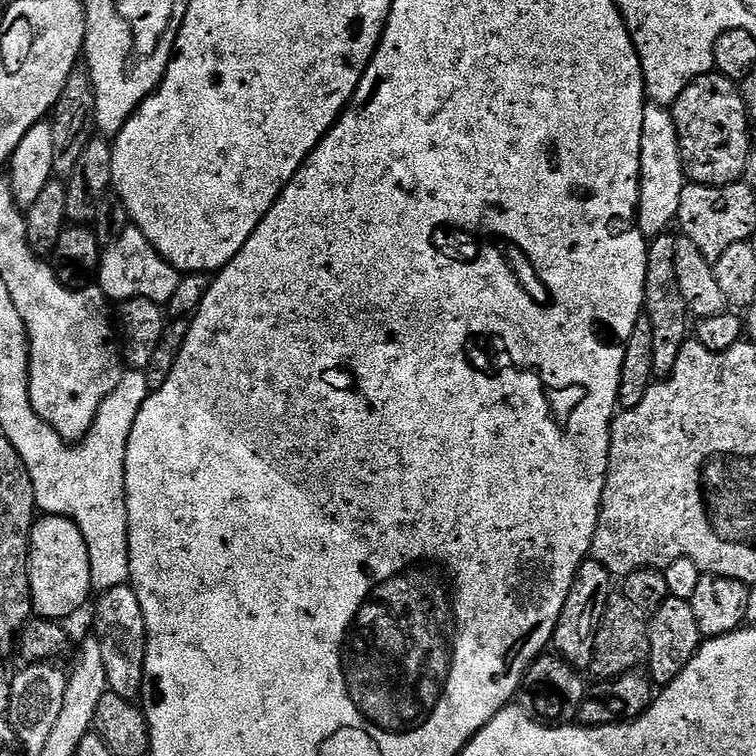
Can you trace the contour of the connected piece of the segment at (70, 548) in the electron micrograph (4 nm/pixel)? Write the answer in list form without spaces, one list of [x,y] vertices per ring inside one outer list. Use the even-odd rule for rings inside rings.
[[[41,515],[36,523],[32,525],[32,547],[28,549],[28,569],[30,570],[30,586],[32,587],[32,611],[41,620],[54,620],[57,622],[67,621],[67,616],[72,616],[88,600],[88,592],[93,591],[92,579],[90,578],[90,558],[86,550],[86,542],[82,538],[82,530],[70,518],[65,516]]]

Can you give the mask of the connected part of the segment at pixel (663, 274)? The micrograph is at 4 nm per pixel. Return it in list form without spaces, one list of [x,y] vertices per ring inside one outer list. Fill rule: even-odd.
[[[675,235],[657,236],[649,243],[646,262],[643,311],[650,318],[650,326],[654,330],[654,373],[660,378],[667,377],[674,370],[674,362],[678,362],[678,354],[690,336],[690,313],[688,303],[682,298],[682,290],[678,286],[675,249]]]

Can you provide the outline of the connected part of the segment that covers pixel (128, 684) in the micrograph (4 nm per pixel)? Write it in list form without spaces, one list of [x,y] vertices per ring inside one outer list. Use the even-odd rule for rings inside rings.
[[[131,586],[111,588],[109,592],[99,593],[98,599],[94,636],[102,646],[102,662],[106,662],[109,689],[124,700],[135,701],[144,691],[144,667],[148,649],[148,631],[142,606]]]

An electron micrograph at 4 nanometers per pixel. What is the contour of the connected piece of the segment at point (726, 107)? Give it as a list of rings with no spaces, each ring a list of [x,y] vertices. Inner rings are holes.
[[[715,70],[707,72],[705,76],[700,76],[694,82],[690,82],[690,86],[682,90],[682,94],[678,94],[678,98],[670,105],[670,111],[678,132],[678,146],[684,175],[691,183],[710,186],[727,185],[724,180],[720,180],[720,176],[712,176],[712,151],[704,148],[704,144],[696,144],[697,130],[706,127],[707,124],[712,124],[712,120],[716,120],[716,124],[720,124],[723,128],[728,128],[730,143],[726,147],[732,151],[732,175],[734,175],[728,176],[728,184],[737,183],[737,180],[745,175],[745,168],[736,168],[736,120],[740,120],[740,124],[749,124],[749,122],[743,93],[737,81]]]

